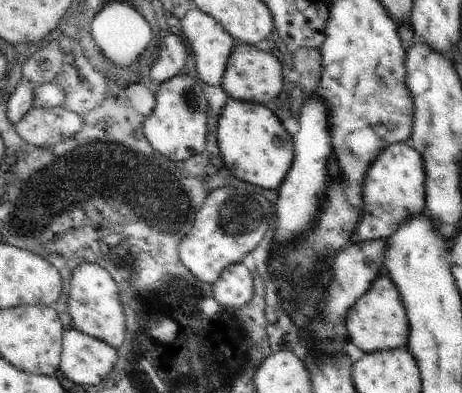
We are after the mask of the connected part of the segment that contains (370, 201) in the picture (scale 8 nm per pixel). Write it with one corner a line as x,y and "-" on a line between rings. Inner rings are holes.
399,142
387,146
364,177
365,211
349,245
357,241
379,239
379,237
388,238
401,224
423,214
426,196
425,172
423,158
409,144

